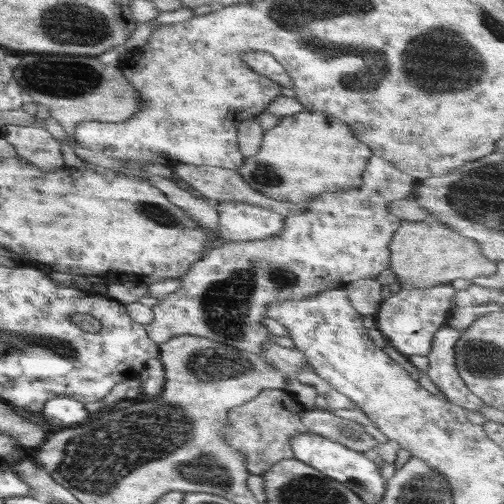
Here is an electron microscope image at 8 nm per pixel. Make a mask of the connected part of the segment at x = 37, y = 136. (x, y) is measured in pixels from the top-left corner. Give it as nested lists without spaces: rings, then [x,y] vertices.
[[[42,124],[34,126],[6,125],[3,137],[18,151],[19,156],[28,160],[42,172],[54,172],[65,166],[61,144],[54,139]]]

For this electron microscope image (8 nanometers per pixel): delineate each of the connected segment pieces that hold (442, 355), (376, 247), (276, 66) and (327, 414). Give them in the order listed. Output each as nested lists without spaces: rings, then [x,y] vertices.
[[[447,324],[436,331],[430,352],[426,355],[429,361],[426,374],[446,395],[448,402],[466,410],[478,412],[485,404],[467,388],[456,368],[455,346],[461,333],[460,330]]]
[[[372,155],[369,158],[368,165],[364,172],[362,172],[362,184],[356,186],[356,188],[346,188],[346,190],[338,190],[338,192],[328,192],[326,194],[320,194],[308,200],[308,203],[304,204],[304,210],[300,214],[292,214],[284,219],[284,227],[280,234],[276,233],[270,237],[264,239],[256,239],[251,241],[234,241],[231,243],[222,243],[222,246],[210,249],[205,253],[202,260],[195,262],[180,279],[180,289],[168,294],[165,298],[160,299],[157,304],[152,306],[154,311],[154,319],[150,324],[145,324],[147,335],[159,345],[168,342],[170,338],[176,336],[182,336],[184,334],[190,334],[190,336],[202,336],[202,338],[208,338],[210,340],[216,340],[222,344],[232,346],[238,350],[252,352],[252,354],[260,355],[260,350],[266,342],[272,343],[272,333],[270,333],[266,327],[264,327],[260,321],[266,318],[266,310],[268,310],[268,304],[270,302],[284,302],[284,300],[304,300],[304,298],[310,298],[318,292],[324,292],[324,290],[332,290],[332,288],[343,288],[347,283],[351,283],[363,278],[375,278],[388,268],[388,262],[390,262],[390,242],[396,230],[398,230],[401,224],[401,219],[396,215],[390,214],[386,208],[387,204],[394,202],[395,200],[402,200],[410,196],[414,184],[417,182],[416,178],[412,178],[405,172],[400,172],[398,168],[394,168],[390,162],[383,158]]]
[[[248,50],[240,55],[242,64],[246,64],[250,70],[268,77],[284,88],[292,88],[292,78],[285,71],[285,68],[270,53],[262,50]]]
[[[308,410],[300,416],[301,424],[309,433],[338,442],[341,446],[358,452],[374,450],[377,442],[356,421],[336,416],[331,410]]]

